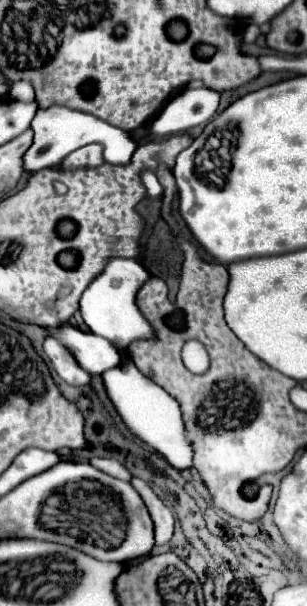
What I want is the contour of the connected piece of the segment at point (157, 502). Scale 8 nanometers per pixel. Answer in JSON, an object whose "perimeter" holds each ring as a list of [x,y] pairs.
{"perimeter":[[[132,478],[130,480],[136,492],[144,498],[144,504],[148,506],[152,520],[154,520],[154,534],[156,534],[156,544],[166,544],[170,542],[174,534],[174,516],[168,510],[168,506],[152,492],[152,488],[142,480],[142,478]]]}

